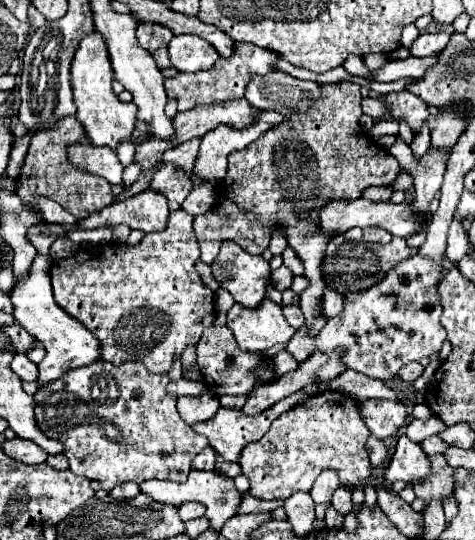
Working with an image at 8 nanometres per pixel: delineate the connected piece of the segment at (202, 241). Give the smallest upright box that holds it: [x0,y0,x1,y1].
[194,84,400,362]

